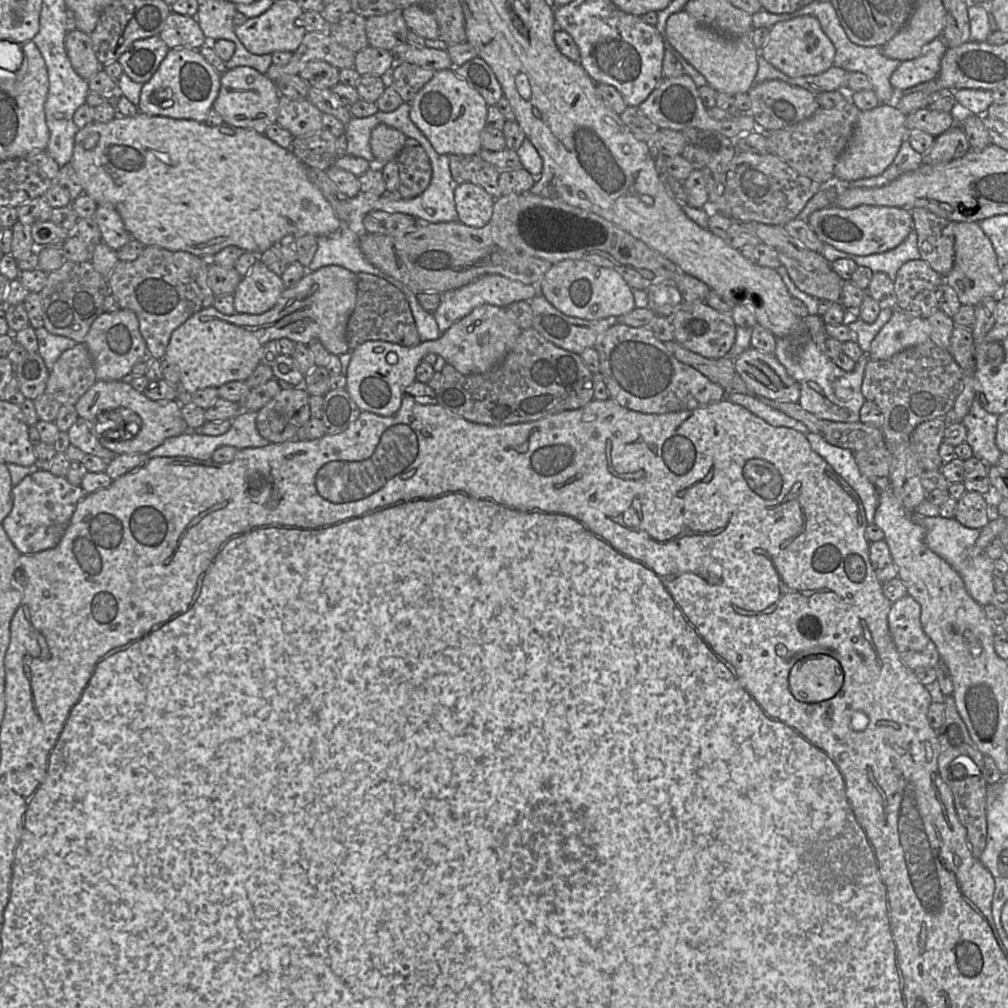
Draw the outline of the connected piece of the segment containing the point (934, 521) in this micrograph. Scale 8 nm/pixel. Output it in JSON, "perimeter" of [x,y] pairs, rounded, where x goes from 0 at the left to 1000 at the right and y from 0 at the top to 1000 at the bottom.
{"perimeter":[[[905,509],[905,515],[918,525],[917,537],[921,544],[937,555],[955,574],[958,585],[974,602],[982,598],[986,589],[986,557],[968,542],[972,525],[955,522],[947,514],[918,513]]]}

